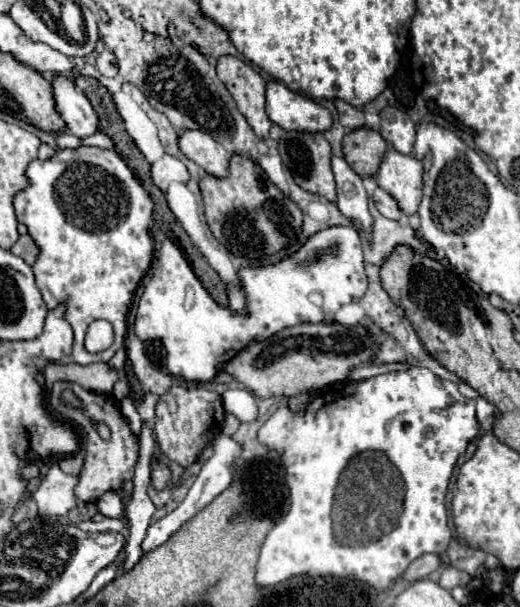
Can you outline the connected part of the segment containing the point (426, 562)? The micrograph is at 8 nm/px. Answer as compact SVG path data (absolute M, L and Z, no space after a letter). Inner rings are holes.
M423 554L423 556L419 556L419 558L407 568L407 572L403 574L403 578L409 580L409 582L413 582L413 580L419 580L419 578L429 576L429 574L435 572L439 566L441 566L441 556L439 556L439 554Z

